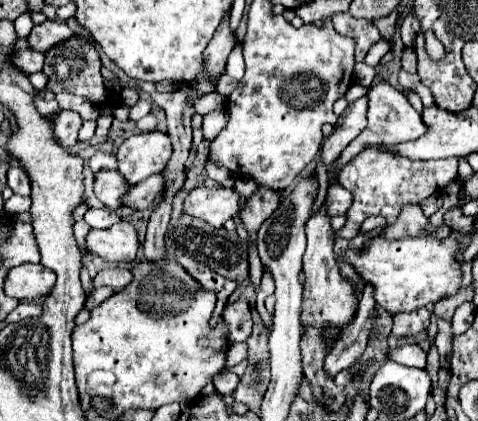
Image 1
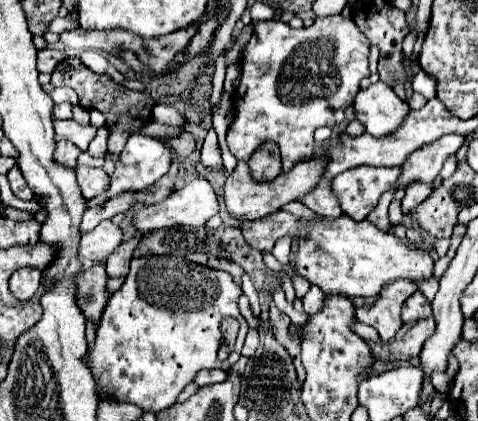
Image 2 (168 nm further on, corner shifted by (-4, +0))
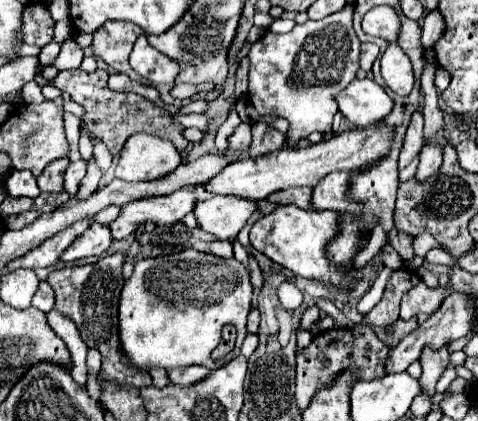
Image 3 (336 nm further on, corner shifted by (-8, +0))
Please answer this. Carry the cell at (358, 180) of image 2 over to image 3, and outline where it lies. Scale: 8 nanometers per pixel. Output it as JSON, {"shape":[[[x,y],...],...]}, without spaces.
{"shape":[[[330,172],[312,188],[312,208],[314,210],[334,210],[334,212],[360,212],[360,204],[350,202],[344,192],[348,186],[348,172]]]}

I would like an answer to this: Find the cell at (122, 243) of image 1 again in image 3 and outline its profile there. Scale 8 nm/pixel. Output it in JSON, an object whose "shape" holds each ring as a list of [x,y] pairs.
{"shape":[[[92,222],[88,226],[88,230],[84,234],[80,234],[68,248],[66,252],[60,256],[62,262],[72,262],[78,258],[86,258],[86,256],[102,256],[108,246],[112,244],[112,236],[108,232],[108,226]]]}

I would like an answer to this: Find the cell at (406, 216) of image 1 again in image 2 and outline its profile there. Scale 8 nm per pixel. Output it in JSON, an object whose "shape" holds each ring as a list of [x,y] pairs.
{"shape":[[[424,182],[412,184],[412,188],[408,188],[408,194],[402,200],[402,214],[408,214],[414,206],[422,204],[430,196],[430,192],[432,192],[430,184],[424,184]]]}

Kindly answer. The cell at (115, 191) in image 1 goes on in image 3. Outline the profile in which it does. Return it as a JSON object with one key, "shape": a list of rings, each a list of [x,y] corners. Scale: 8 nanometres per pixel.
{"shape":[[[82,160],[72,162],[72,164],[66,168],[66,172],[64,172],[64,190],[66,190],[70,196],[74,196],[74,194],[78,192],[78,184],[80,184],[80,180],[84,178],[84,172],[86,172],[86,164],[84,164]]]}

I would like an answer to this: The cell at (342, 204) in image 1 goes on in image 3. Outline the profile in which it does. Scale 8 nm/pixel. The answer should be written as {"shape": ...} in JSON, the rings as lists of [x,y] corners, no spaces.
{"shape":[[[288,188],[272,192],[266,200],[270,204],[296,204],[298,208],[310,208],[310,192],[312,188]]]}

